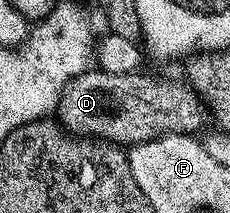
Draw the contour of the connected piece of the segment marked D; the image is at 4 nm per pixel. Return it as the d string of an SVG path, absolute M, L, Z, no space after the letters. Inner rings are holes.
M87 70L80 73L60 94L56 109L58 123L72 136L108 140L119 146L133 146L167 133L198 134L206 120L208 124L206 103L189 83L142 75L141 71L108 74Z

